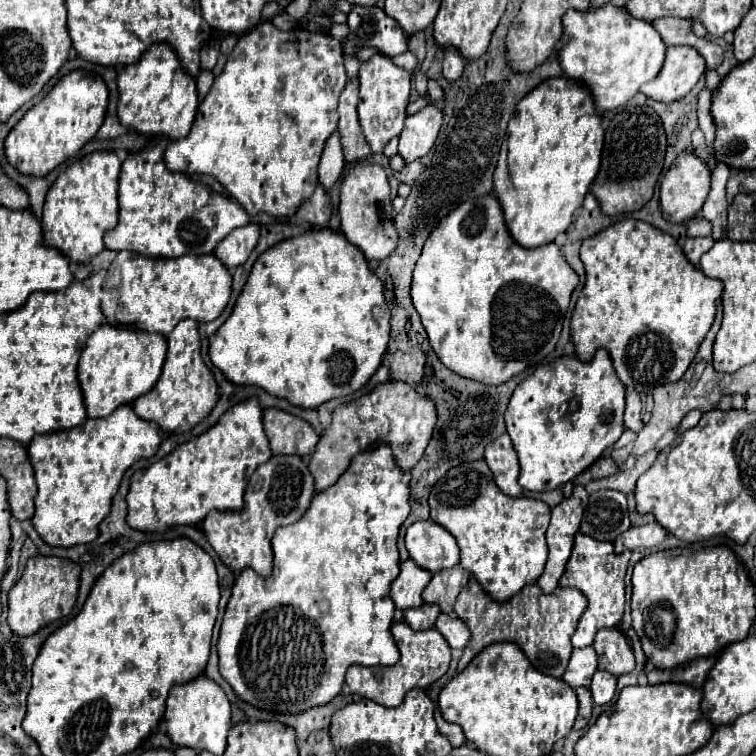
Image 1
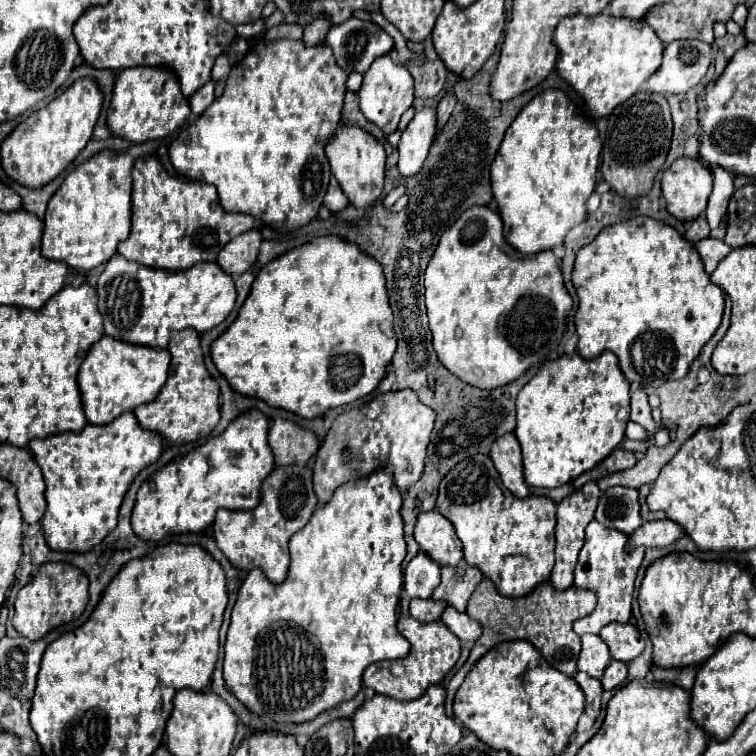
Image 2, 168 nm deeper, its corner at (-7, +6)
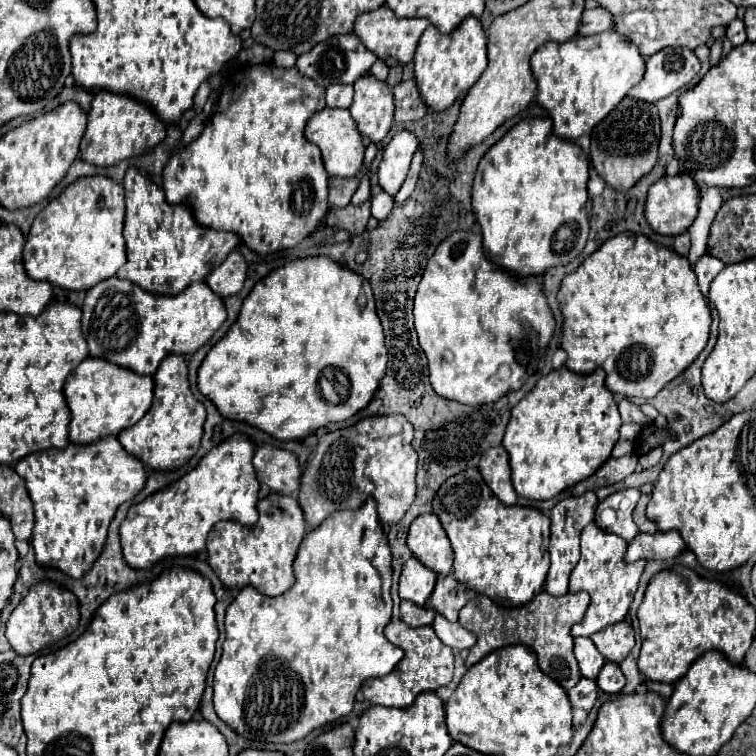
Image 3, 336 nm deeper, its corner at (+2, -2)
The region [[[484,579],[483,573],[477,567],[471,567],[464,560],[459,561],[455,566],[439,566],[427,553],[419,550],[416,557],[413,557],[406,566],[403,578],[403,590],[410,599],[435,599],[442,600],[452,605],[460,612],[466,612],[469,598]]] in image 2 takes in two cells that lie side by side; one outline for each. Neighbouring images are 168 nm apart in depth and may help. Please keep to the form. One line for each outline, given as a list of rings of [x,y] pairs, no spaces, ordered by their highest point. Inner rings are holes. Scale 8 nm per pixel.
[[[419,550],[406,566],[403,578],[403,590],[410,599],[430,599],[434,589],[440,583],[441,566],[427,553]]]
[[[464,560],[455,566],[441,566],[440,583],[432,599],[445,601],[457,611],[466,612],[469,598],[483,579],[482,571]]]

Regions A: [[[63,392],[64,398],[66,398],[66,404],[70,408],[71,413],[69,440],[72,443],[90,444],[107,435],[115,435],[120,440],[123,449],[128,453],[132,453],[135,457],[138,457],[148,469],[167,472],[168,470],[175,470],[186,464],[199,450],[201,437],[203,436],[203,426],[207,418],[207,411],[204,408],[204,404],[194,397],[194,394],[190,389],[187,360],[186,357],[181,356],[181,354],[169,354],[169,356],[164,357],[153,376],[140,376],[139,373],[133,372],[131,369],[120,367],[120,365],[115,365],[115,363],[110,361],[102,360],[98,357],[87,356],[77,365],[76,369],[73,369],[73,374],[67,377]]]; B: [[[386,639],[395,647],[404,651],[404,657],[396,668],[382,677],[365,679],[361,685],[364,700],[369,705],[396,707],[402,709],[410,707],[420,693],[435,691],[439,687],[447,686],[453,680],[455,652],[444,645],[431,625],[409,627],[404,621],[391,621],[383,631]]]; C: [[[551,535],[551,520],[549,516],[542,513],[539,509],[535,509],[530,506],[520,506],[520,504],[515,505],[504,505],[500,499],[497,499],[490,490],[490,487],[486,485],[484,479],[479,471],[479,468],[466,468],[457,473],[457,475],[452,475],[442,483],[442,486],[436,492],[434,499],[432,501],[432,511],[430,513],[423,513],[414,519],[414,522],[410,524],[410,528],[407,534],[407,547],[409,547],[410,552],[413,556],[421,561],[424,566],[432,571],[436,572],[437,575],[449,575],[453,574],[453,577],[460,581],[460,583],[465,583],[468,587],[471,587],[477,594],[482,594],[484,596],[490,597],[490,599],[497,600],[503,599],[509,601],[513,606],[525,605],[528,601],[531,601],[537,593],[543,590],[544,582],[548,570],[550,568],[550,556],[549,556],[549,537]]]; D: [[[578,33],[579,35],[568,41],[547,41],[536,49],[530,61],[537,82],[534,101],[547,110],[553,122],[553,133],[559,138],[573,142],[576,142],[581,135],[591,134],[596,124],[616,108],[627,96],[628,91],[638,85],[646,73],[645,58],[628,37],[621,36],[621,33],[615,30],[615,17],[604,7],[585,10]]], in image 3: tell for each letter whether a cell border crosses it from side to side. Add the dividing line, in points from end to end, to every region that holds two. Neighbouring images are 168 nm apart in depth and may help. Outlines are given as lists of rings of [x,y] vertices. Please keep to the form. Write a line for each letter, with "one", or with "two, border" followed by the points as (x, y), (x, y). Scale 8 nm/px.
A: two, border (153, 376), (153, 397), (147, 411), (130, 427), (124, 428), (117, 436)
B: one
C: two, border (431, 512), (437, 517), (451, 546), (453, 553), (451, 562), (452, 572)
D: two, border (614, 29), (611, 28), (594, 34), (579, 35)

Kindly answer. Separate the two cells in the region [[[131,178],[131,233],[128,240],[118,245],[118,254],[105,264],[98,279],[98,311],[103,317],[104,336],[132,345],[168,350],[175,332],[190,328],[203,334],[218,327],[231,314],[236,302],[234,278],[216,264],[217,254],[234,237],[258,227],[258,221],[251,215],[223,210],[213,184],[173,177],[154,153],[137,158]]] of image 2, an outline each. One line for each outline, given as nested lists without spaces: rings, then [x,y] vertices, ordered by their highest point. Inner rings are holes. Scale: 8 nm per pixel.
[[[155,154],[143,155],[133,164],[132,173],[132,225],[128,240],[118,245],[118,254],[126,261],[133,261],[151,269],[164,271],[185,271],[200,262],[216,262],[217,254],[225,244],[241,233],[258,227],[258,221],[251,215],[228,213],[219,204],[217,189],[213,184],[204,181],[188,180],[172,176],[161,164]]]
[[[115,254],[105,264],[98,280],[97,305],[103,317],[104,336],[156,350],[168,350],[175,332],[190,328],[198,334],[203,334],[218,327],[231,314],[236,302],[234,278],[224,273],[216,262],[200,262],[185,271],[171,272],[126,261],[125,257]]]

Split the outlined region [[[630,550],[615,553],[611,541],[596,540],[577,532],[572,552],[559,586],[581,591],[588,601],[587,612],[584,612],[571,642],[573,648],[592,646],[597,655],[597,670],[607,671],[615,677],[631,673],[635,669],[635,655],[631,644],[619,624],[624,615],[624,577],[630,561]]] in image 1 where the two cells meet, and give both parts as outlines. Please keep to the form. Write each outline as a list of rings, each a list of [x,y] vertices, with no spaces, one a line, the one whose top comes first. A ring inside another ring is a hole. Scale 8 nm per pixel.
[[[577,532],[572,552],[563,575],[560,576],[559,586],[581,591],[588,601],[587,612],[584,612],[571,642],[573,648],[591,646],[596,632],[600,629],[619,627],[624,615],[624,577],[630,561],[630,550],[615,553],[611,541],[596,540],[588,535]]]
[[[619,627],[597,631],[591,646],[597,655],[597,670],[618,678],[635,669],[631,644]]]

